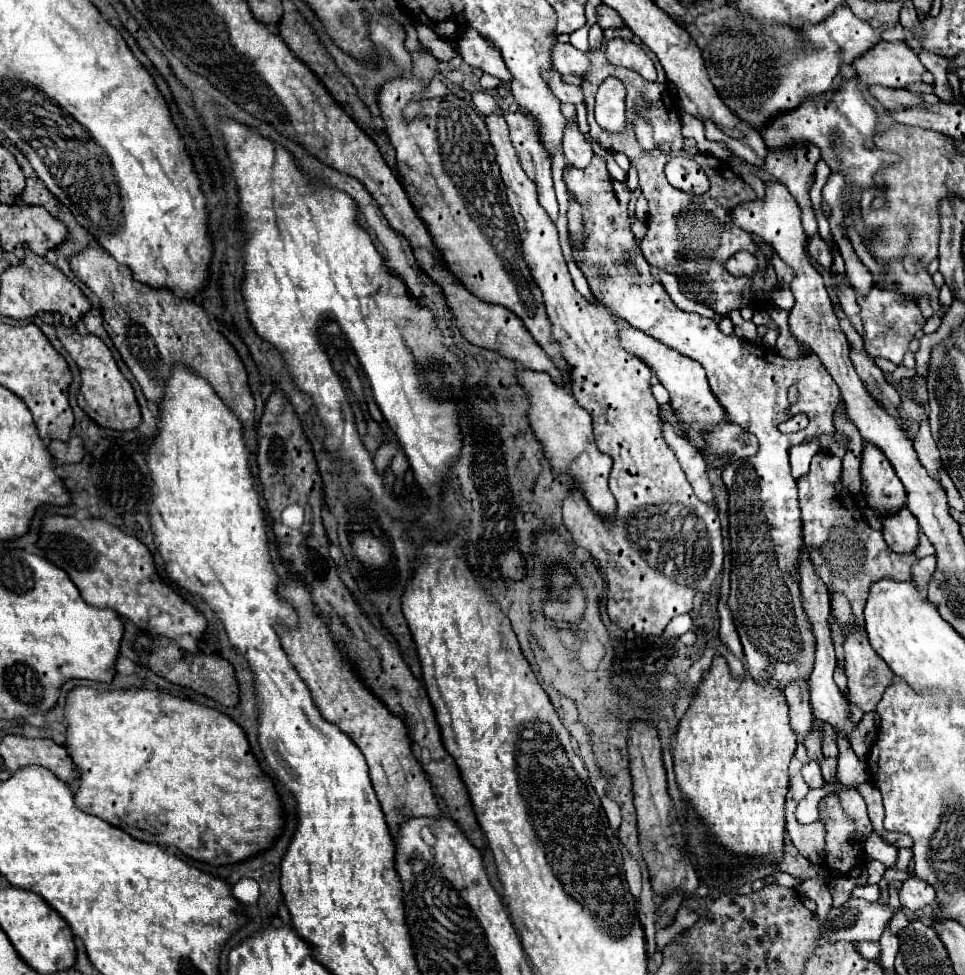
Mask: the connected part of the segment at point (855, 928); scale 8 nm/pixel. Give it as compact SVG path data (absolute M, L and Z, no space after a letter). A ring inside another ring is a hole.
M848 899L844 905L832 907L826 921L820 921L818 945L828 941L878 941L892 915L894 911L880 903L868 903L866 899Z

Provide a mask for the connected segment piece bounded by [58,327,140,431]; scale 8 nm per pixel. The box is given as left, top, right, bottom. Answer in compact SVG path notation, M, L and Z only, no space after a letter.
M68 327L58 329L58 337L64 343L66 351L72 355L72 359L78 363L82 373L82 409L90 415L94 423L98 423L104 429L116 429L116 431L132 431L140 425L140 407L134 397L132 385L124 379L124 375L118 371L118 365L110 353L110 349L104 345L102 339L96 335L78 335L72 333Z

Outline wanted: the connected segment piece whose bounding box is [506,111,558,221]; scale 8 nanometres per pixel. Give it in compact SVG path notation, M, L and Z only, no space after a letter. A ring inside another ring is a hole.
M524 111L506 113L506 121L510 127L512 143L516 145L518 159L526 171L526 175L538 187L538 201L546 209L552 221L558 219L558 203L552 185L552 157L544 151L540 143L540 135L536 135L536 123L524 115Z

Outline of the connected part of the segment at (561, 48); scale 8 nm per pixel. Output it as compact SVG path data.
M556 41L552 47L552 67L556 71L560 71L562 75L568 73L576 73L580 77L588 75L588 55L578 51L576 47L572 47L570 43L560 43Z

